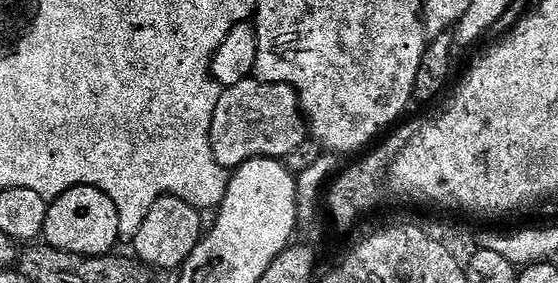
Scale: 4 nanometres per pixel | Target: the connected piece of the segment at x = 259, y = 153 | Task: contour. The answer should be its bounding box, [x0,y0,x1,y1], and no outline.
[210,77,310,169]

